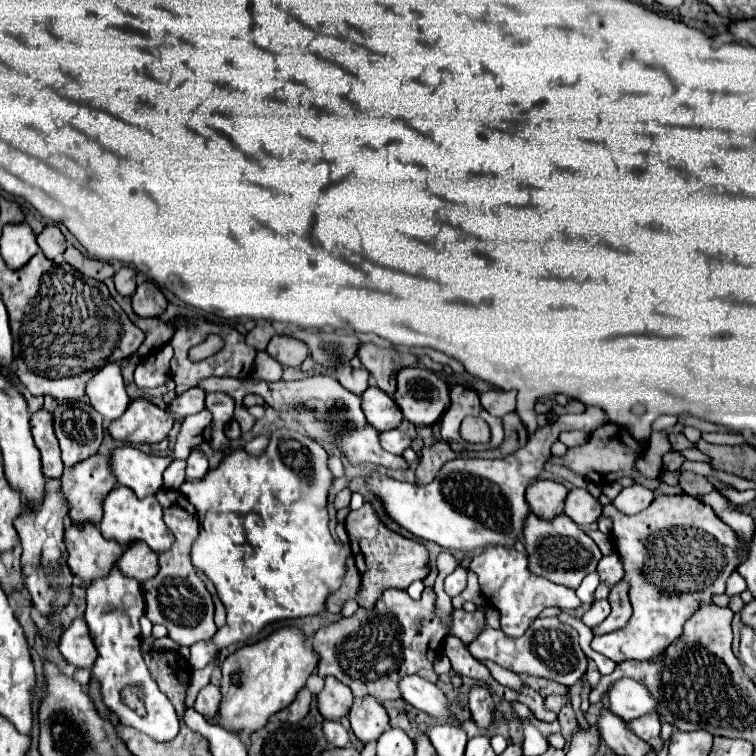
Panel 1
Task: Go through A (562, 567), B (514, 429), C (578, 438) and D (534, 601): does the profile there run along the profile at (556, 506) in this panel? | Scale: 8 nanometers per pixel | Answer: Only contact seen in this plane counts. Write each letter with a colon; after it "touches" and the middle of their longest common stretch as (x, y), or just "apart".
A: touches (546, 519)
B: apart
C: apart
D: apart

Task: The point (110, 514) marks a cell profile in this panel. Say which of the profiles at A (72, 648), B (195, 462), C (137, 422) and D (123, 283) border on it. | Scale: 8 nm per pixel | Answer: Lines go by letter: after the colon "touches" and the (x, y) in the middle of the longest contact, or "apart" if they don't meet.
A: apart
B: apart
C: apart
D: apart

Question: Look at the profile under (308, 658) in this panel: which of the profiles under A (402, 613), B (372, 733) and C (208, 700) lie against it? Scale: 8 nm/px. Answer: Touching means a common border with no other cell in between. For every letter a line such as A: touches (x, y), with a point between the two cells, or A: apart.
A: touches (315, 652)
B: apart
C: touches (221, 701)

